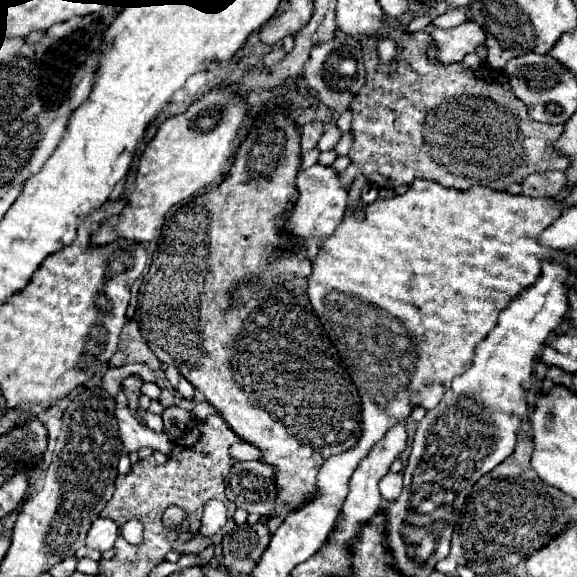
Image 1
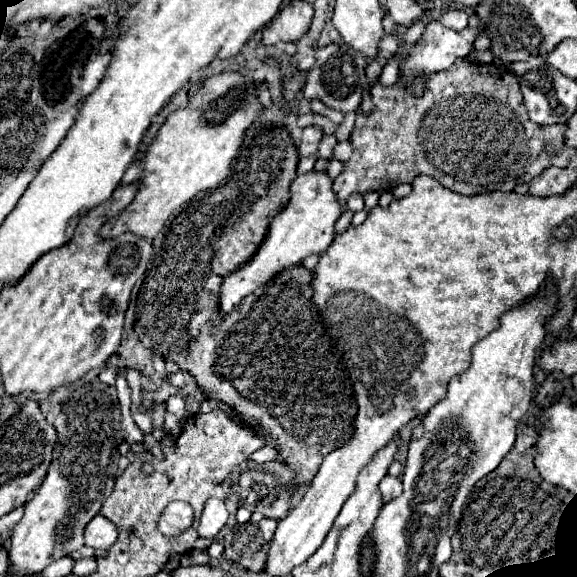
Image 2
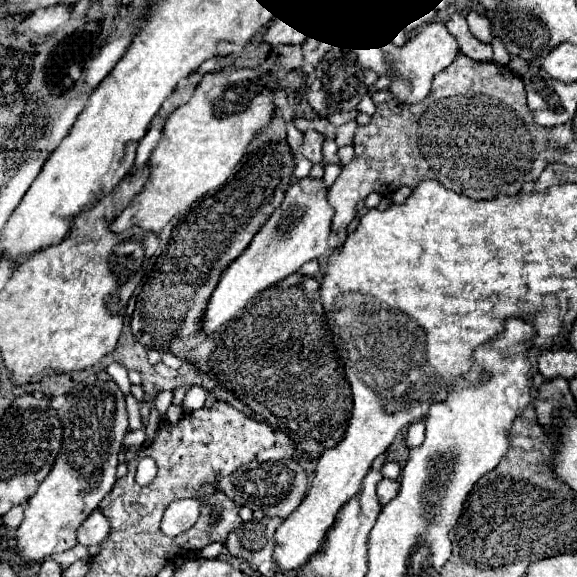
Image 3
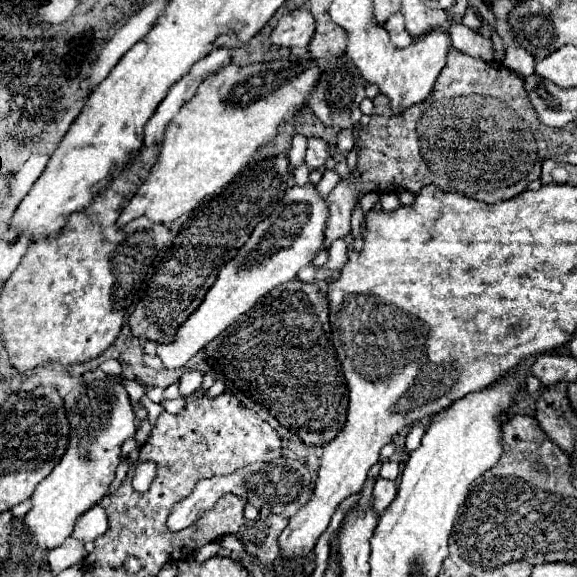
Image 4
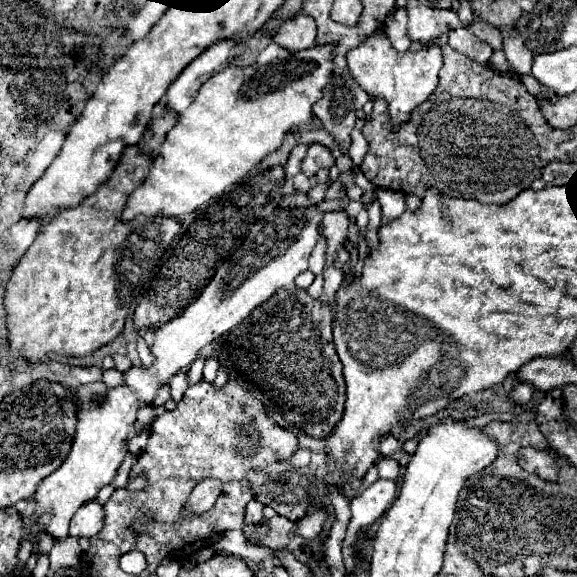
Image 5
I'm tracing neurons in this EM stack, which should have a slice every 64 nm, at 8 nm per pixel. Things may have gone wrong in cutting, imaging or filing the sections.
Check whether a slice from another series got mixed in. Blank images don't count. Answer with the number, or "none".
none

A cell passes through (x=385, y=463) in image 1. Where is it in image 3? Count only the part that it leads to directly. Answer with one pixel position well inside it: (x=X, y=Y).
(x=341, y=571)

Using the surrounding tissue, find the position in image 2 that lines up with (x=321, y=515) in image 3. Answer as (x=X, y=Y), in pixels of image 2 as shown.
(x=321, y=515)

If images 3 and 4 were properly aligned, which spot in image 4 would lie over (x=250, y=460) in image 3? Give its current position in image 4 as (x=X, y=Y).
(x=250, y=460)

